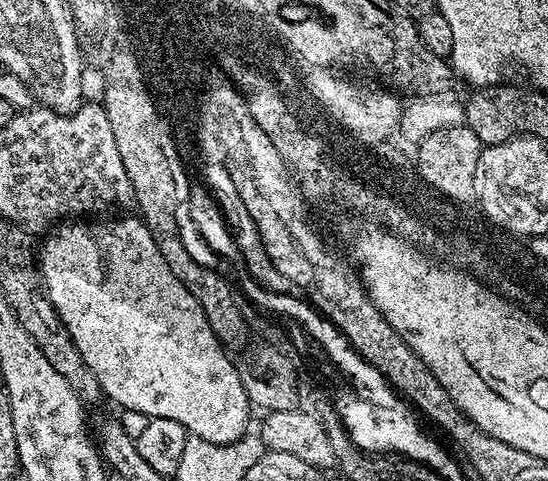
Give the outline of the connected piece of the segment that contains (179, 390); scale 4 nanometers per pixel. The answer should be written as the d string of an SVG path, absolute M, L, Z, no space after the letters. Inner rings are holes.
M137 217L134 219L113 219L110 223L81 222L85 221L62 222L56 228L57 235L49 233L44 236L44 239L46 238L45 244L42 247L40 244L39 247L39 266L45 292L49 295L51 305L55 305L67 333L71 333L75 345L79 349L79 353L83 353L83 361L87 361L91 373L95 373L102 392L106 396L110 395L118 403L118 408L138 411L154 419L179 421L179 425L183 425L190 436L197 436L203 441L233 443L242 438L250 430L249 411L251 412L251 404L243 389L243 381L237 372L236 362L232 358L229 360L229 355L225 352L228 350L223 346L221 340L215 337L199 301L195 301L195 297L182 285L179 277L175 277L175 273L171 273L163 253L159 253L159 245L155 245L155 237L151 237L148 225Z

